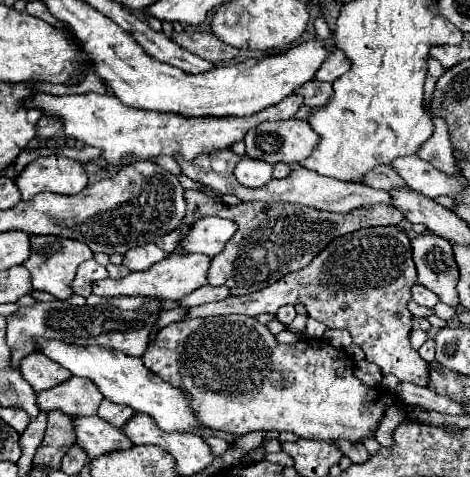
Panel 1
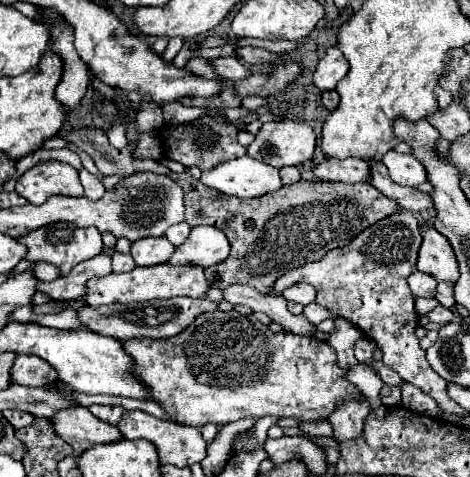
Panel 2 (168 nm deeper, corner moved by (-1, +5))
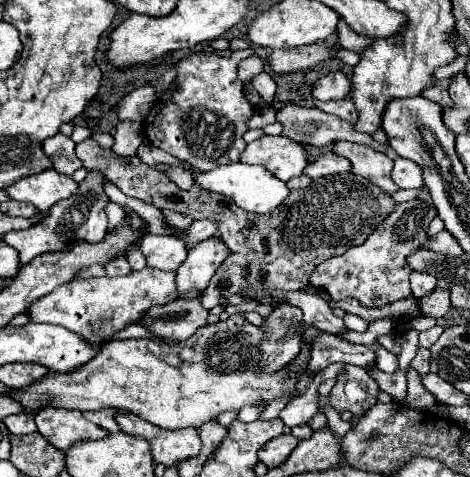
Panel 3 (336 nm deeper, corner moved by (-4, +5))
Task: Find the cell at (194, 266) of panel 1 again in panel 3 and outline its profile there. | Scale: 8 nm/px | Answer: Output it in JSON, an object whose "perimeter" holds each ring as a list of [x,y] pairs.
{"perimeter":[[[144,268],[120,278],[102,276],[68,282],[56,288],[56,292],[50,292],[48,296],[36,300],[36,304],[32,304],[28,312],[32,322],[58,324],[72,332],[78,332],[86,340],[92,340],[92,344],[102,344],[124,326],[136,324],[150,306],[168,304],[176,298],[180,298],[180,294],[174,288],[174,272]]]}

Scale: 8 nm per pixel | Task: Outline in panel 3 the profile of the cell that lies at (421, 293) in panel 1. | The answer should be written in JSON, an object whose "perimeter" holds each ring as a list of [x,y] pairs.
{"perimeter":[[[412,272],[410,274],[410,288],[416,298],[424,298],[428,292],[436,290],[436,276],[426,272]]]}

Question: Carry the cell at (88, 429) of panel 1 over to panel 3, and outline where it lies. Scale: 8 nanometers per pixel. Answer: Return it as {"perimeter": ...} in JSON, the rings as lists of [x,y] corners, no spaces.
{"perimeter":[[[48,406],[48,408],[42,408],[34,416],[34,420],[36,420],[38,432],[42,432],[46,440],[60,450],[68,450],[82,440],[100,440],[108,436],[108,430],[86,420],[80,410]]]}

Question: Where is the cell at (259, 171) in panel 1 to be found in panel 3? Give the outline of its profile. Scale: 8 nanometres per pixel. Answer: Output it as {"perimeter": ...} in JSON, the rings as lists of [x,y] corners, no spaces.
{"perimeter":[[[226,164],[226,166],[218,166],[210,172],[202,172],[196,176],[196,182],[204,188],[208,188],[210,192],[218,192],[224,196],[230,196],[242,210],[248,212],[272,212],[272,208],[280,206],[280,202],[284,202],[284,198],[288,196],[290,188],[286,186],[286,182],[282,182],[280,178],[272,176],[272,172],[264,166],[256,166],[256,164]]]}

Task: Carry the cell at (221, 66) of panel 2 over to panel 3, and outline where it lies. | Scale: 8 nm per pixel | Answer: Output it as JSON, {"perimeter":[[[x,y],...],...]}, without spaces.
{"perimeter":[[[262,72],[262,74],[256,74],[252,80],[250,80],[250,86],[262,96],[262,100],[270,106],[272,104],[272,98],[274,98],[274,92],[276,92],[276,84],[272,80],[270,74]]]}

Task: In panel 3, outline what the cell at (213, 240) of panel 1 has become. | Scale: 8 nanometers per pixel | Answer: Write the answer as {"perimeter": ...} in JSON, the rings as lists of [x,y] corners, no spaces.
{"perimeter":[[[212,236],[190,248],[186,260],[180,264],[180,268],[176,268],[176,284],[180,296],[182,298],[200,296],[228,254],[230,250],[218,236]]]}

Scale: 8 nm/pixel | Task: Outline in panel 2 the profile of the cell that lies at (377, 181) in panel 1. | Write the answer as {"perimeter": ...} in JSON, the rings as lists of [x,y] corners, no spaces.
{"perimeter":[[[325,158],[313,170],[313,176],[329,182],[367,182],[369,180],[369,162],[363,158],[345,158],[333,160]]]}

